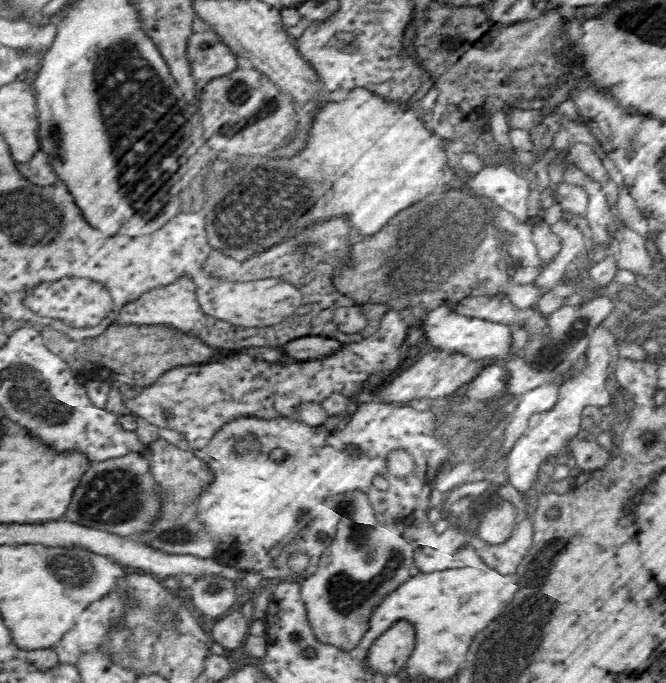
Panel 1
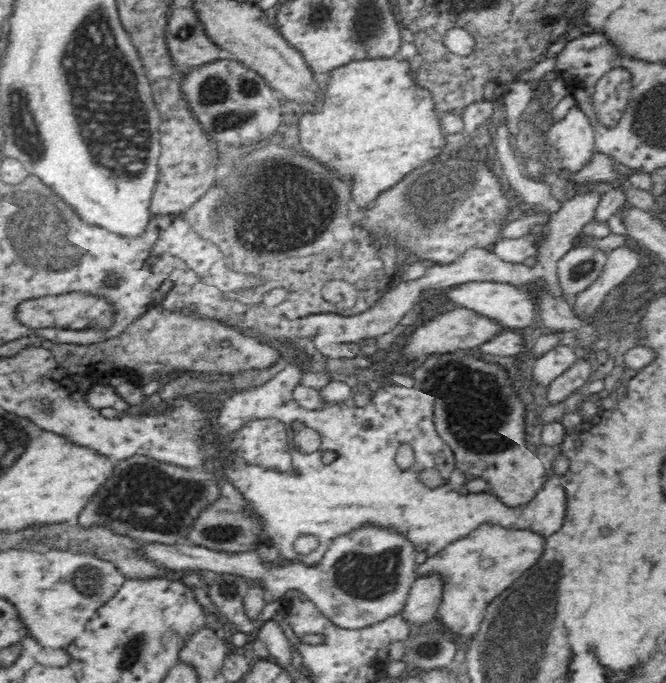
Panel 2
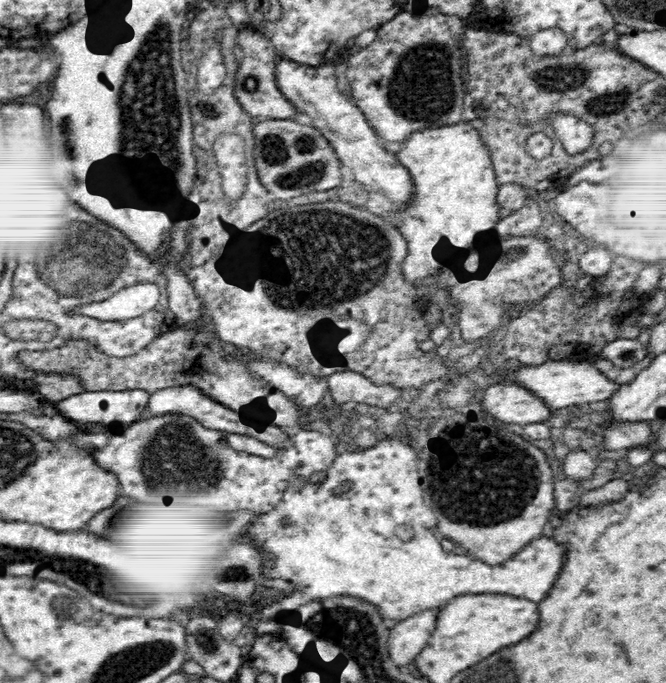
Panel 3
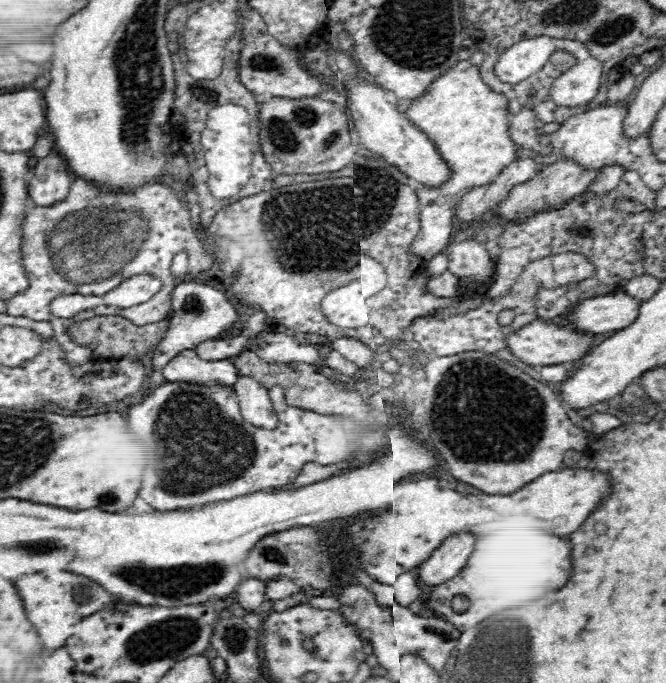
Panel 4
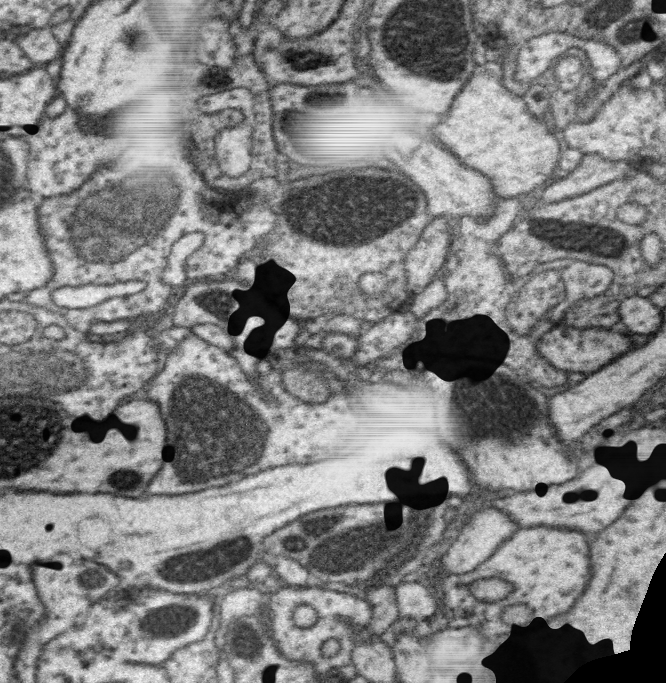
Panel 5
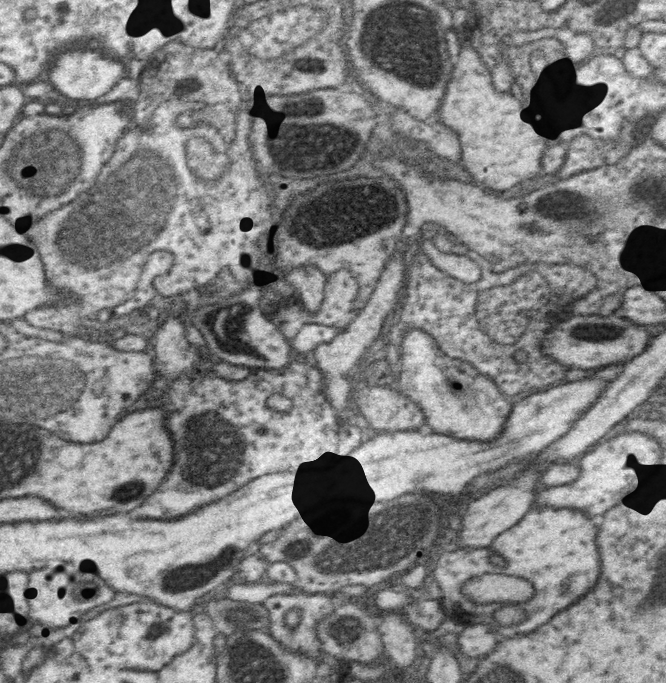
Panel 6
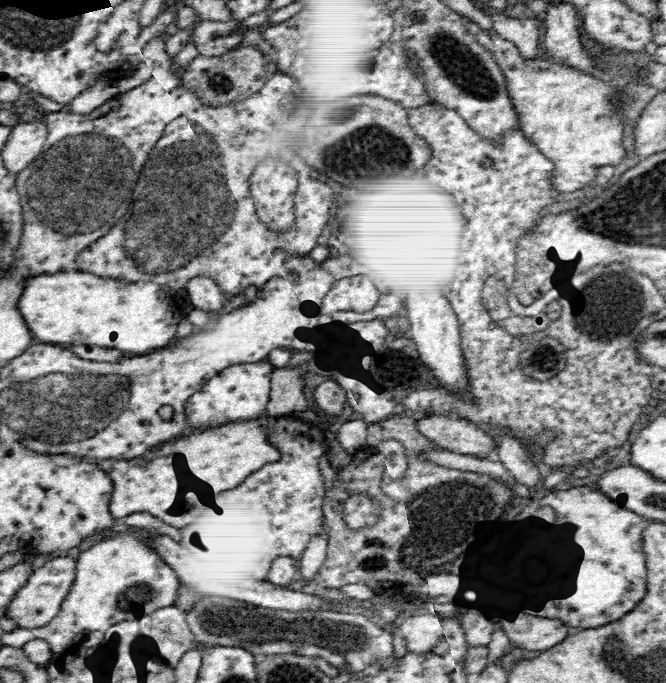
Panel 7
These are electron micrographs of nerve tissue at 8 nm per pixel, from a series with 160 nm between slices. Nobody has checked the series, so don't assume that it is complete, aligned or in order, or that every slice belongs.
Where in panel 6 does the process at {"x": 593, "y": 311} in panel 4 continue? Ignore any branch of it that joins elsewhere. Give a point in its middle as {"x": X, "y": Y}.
{"x": 640, "y": 304}

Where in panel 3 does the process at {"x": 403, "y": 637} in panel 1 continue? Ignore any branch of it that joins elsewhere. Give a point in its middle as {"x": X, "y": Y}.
{"x": 407, "y": 641}

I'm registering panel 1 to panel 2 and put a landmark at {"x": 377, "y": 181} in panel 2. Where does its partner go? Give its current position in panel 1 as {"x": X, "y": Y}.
{"x": 406, "y": 205}

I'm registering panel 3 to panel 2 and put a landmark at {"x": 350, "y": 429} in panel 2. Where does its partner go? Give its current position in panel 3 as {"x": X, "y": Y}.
{"x": 333, "y": 483}

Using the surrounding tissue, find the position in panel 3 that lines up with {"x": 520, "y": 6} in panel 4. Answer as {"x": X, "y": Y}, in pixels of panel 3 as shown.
{"x": 538, "y": 62}

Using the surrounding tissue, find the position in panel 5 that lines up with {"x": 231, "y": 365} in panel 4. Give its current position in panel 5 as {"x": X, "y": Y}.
{"x": 230, "y": 353}

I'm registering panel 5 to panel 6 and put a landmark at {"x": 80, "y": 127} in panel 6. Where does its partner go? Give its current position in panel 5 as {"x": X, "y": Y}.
{"x": 116, "y": 109}

